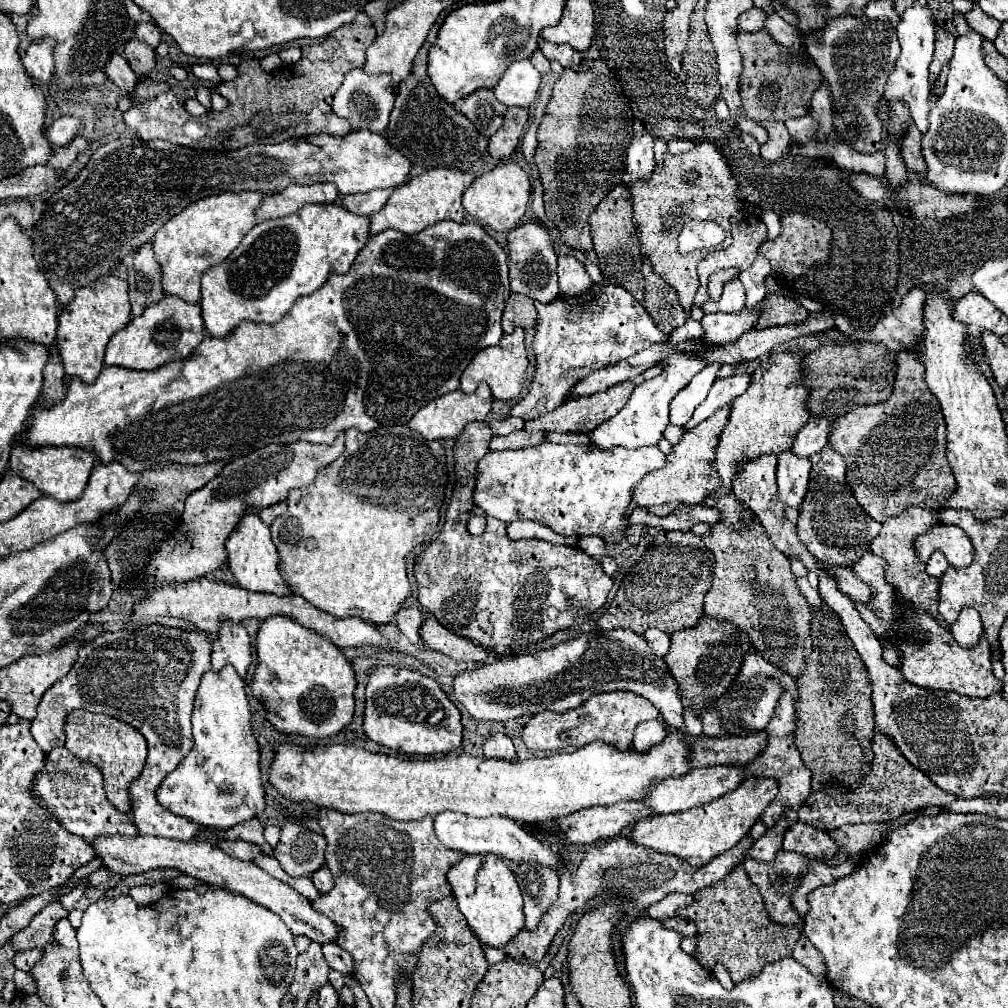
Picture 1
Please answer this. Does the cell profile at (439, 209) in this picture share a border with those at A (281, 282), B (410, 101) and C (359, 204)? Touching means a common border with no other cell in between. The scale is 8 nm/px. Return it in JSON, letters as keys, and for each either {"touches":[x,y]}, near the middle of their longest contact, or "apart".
{"A":{"touches":[369,226]},"B":{"touches":[442,167]},"C":{"touches":[382,205]}}

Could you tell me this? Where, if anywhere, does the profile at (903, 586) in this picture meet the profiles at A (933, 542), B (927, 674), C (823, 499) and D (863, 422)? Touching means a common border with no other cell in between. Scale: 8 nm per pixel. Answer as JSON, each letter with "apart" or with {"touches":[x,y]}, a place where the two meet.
{"A":{"touches":[916,537]},"B":{"touches":[886,575]},"C":{"touches":[874,538]},"D":{"touches":[909,508]}}

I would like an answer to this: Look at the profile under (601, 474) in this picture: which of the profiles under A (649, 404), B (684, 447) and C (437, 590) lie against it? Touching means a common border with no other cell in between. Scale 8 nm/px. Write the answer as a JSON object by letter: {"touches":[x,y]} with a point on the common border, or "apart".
{"A":{"touches":[622,446]},"B":{"touches":[645,476]},"C":{"touches":[476,477]}}

